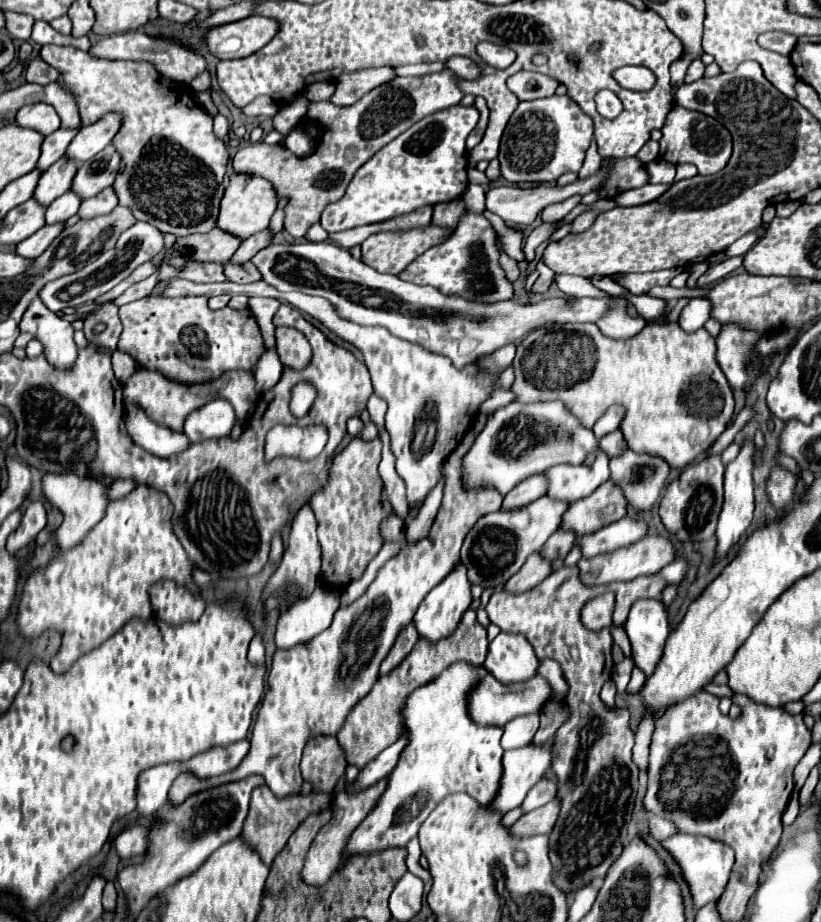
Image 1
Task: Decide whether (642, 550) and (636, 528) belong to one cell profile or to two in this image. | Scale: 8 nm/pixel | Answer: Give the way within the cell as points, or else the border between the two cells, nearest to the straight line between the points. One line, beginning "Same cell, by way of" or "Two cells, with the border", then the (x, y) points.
Two cells, with the border (583, 557), (591, 558), (597, 555), (614, 553), (617, 549), (630, 547), (642, 538), (650, 535)

